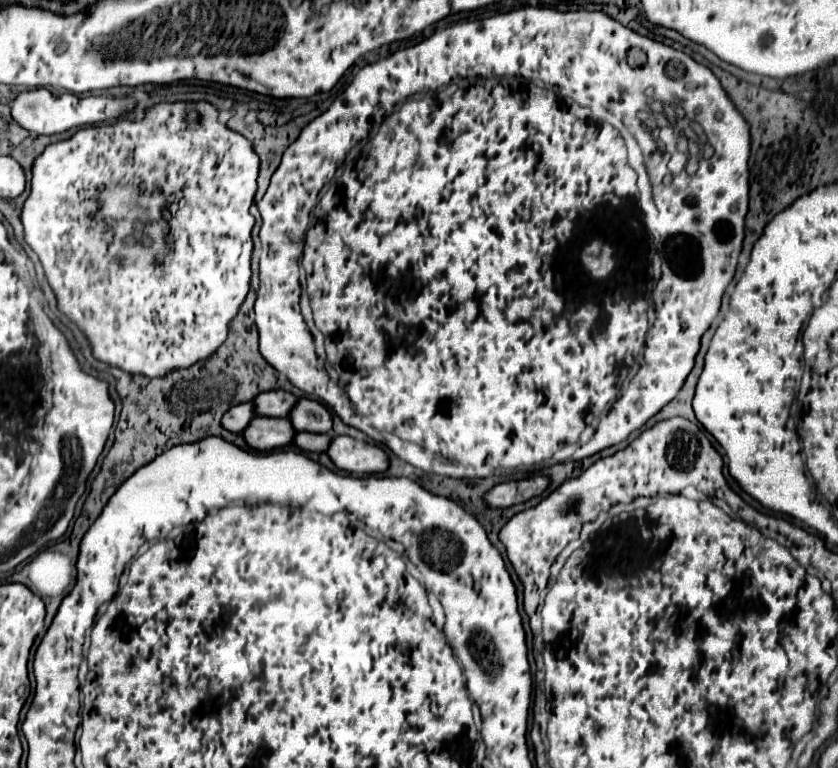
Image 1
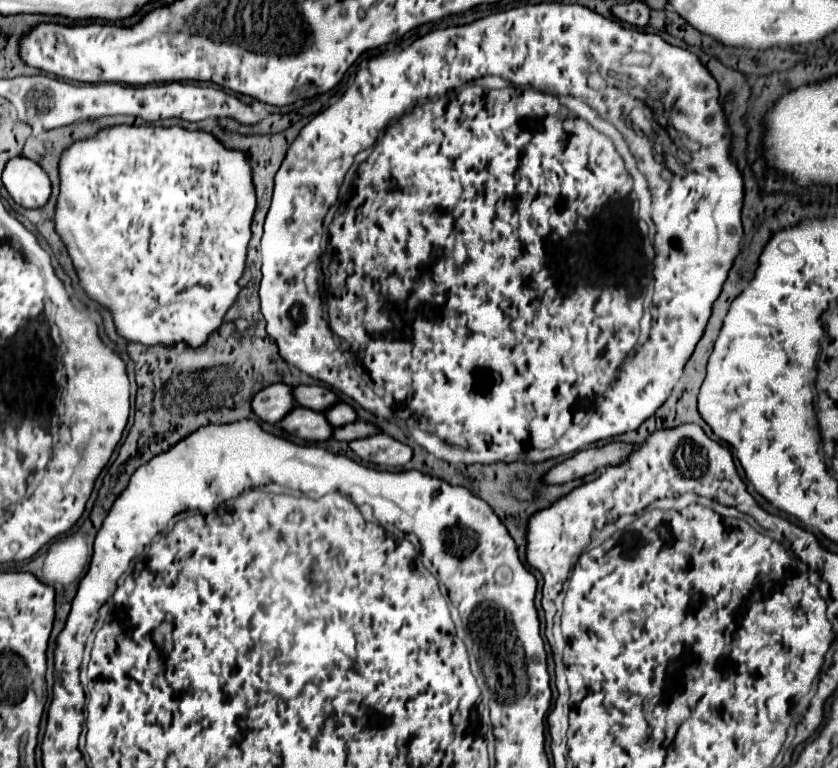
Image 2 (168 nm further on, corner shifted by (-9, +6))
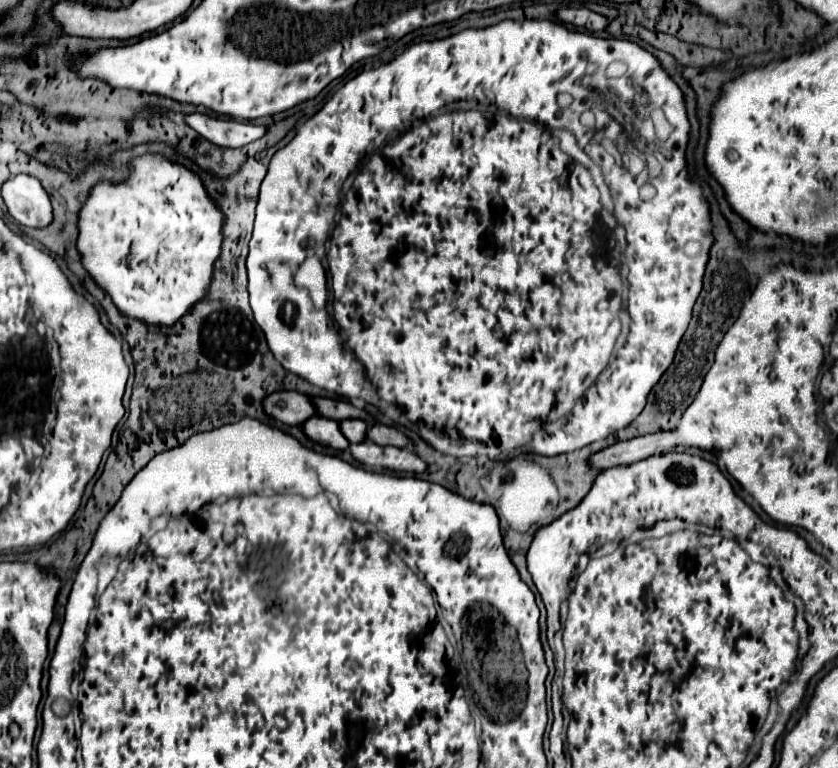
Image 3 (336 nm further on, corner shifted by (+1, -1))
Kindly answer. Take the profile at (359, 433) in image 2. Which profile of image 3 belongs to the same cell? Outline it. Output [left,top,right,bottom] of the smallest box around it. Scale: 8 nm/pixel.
[367,425,409,447]

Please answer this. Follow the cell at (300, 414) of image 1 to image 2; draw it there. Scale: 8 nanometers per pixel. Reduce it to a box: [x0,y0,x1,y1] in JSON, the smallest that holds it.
[325,402,357,428]

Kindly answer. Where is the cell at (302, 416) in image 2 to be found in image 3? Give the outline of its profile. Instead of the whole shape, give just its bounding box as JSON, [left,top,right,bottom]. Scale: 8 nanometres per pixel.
[301,415,349,449]

